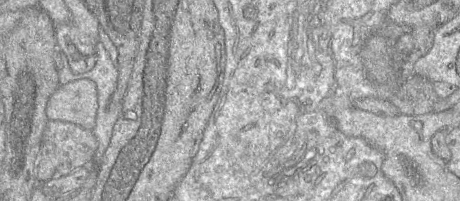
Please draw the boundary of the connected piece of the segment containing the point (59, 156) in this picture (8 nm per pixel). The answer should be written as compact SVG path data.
M48 120L42 140L52 142L55 148L53 178L66 176L80 167L89 167L98 146L92 130L63 121Z

